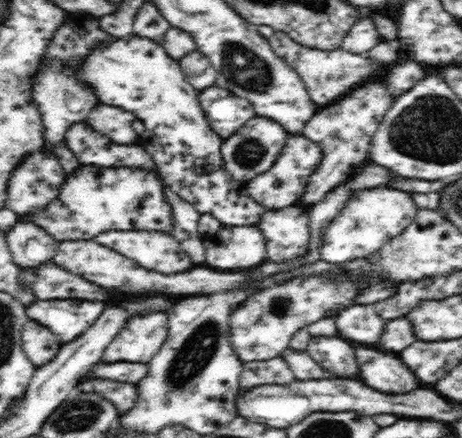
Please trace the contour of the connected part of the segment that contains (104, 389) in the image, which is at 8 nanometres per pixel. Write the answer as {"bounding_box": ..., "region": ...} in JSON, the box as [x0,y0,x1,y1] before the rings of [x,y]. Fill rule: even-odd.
{"bounding_box":[77,376,136,414],"region":[[[88,376],[77,384],[81,392],[97,392],[111,401],[119,414],[127,412],[136,403],[136,383],[117,382],[115,380],[101,380]]]}

